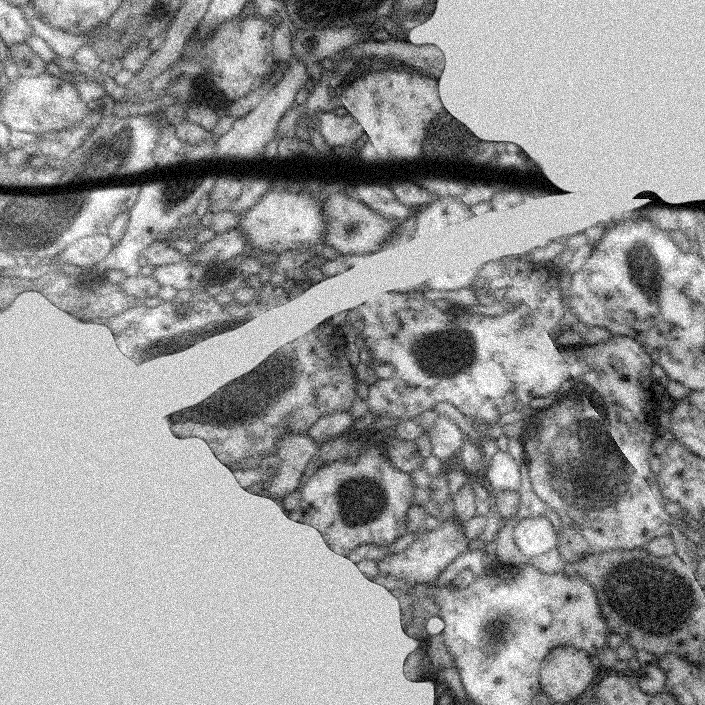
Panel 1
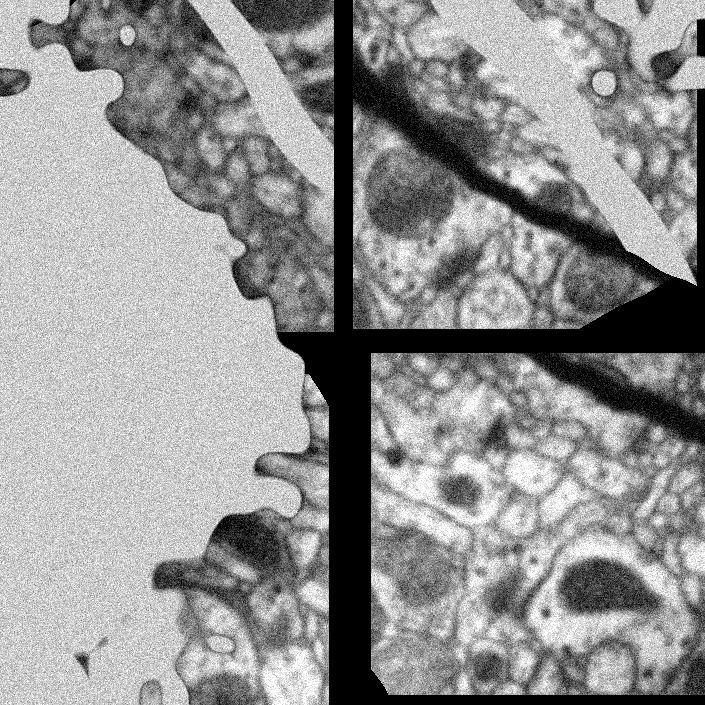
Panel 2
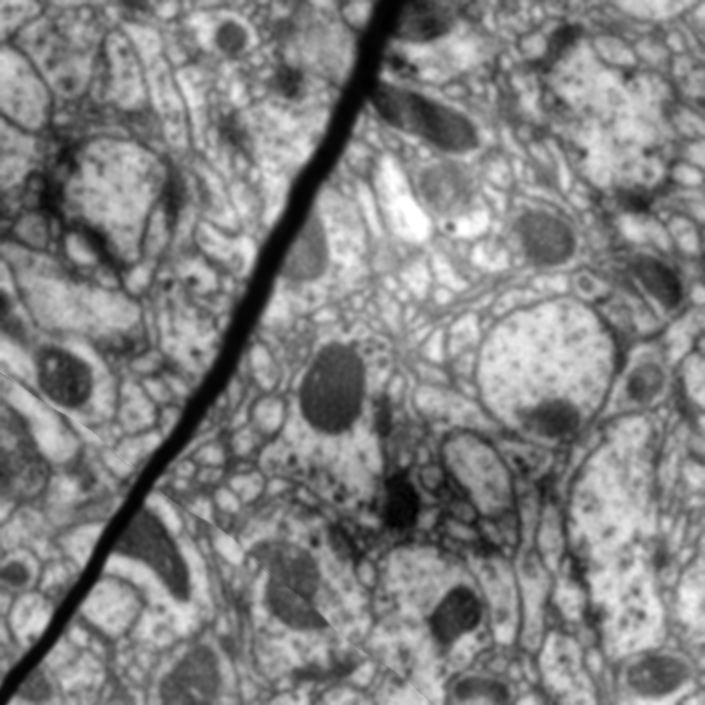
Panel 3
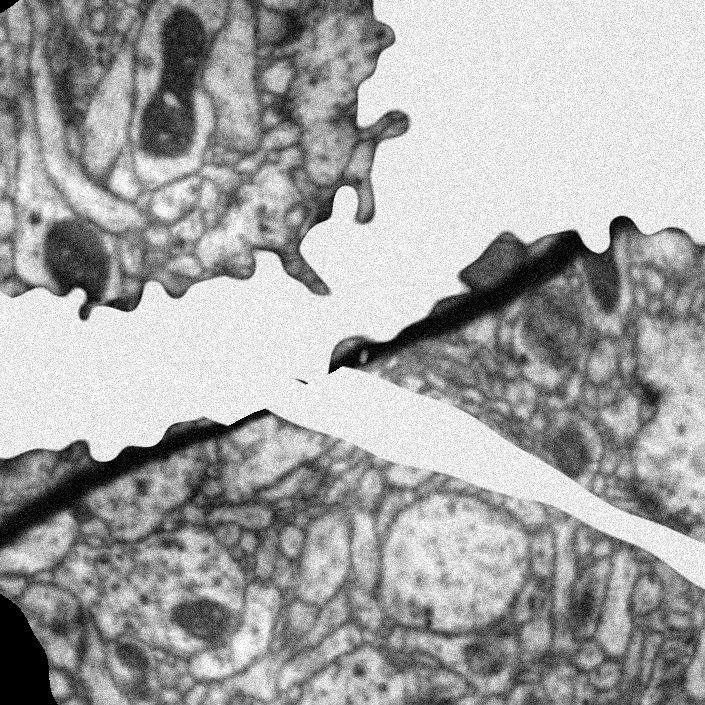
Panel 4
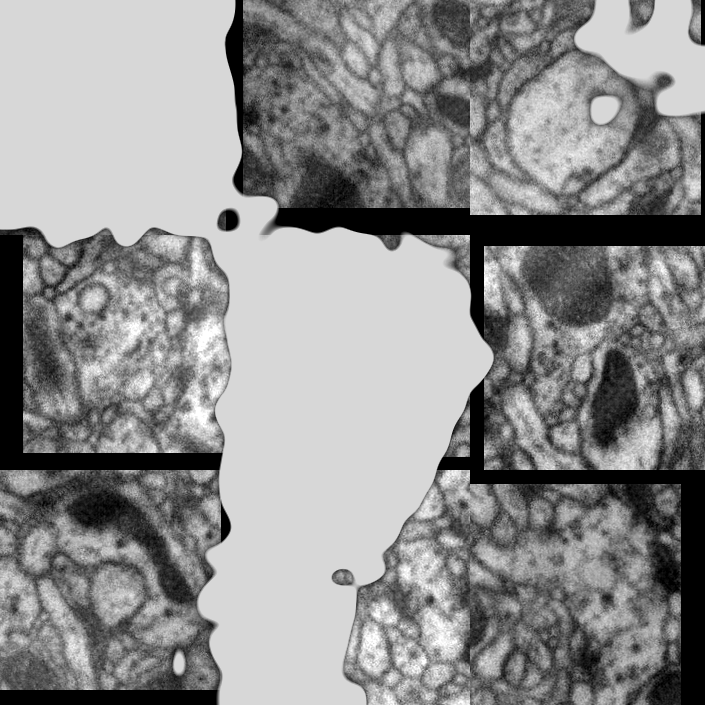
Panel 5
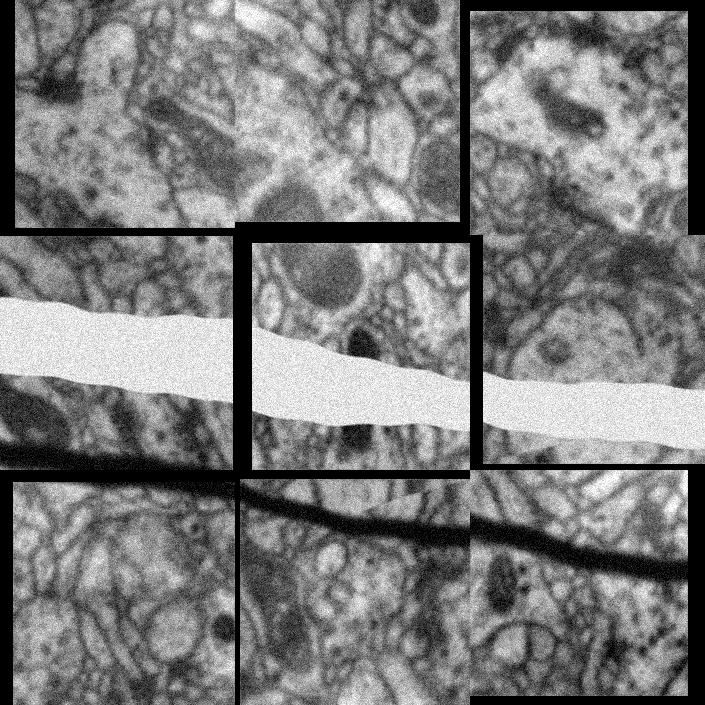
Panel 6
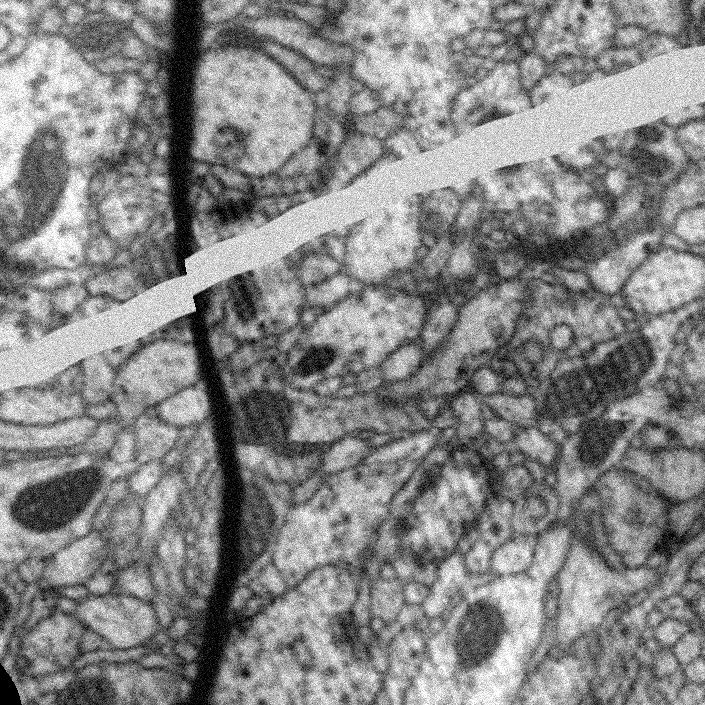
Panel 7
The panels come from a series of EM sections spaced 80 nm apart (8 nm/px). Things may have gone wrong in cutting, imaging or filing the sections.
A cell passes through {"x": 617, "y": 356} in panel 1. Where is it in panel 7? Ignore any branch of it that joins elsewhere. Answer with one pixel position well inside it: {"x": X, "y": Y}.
{"x": 592, "y": 318}

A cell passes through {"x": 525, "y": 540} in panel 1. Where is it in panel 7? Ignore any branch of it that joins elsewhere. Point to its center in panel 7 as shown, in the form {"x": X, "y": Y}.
{"x": 517, "y": 410}

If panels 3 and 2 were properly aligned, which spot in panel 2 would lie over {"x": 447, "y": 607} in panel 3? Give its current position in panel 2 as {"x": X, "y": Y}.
{"x": 542, "y": 200}

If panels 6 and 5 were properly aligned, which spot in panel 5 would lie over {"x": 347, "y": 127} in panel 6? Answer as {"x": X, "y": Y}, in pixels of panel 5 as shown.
{"x": 382, "y": 139}

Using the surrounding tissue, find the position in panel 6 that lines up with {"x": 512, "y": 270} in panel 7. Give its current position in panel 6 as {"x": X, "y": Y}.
{"x": 419, "y": 559}

